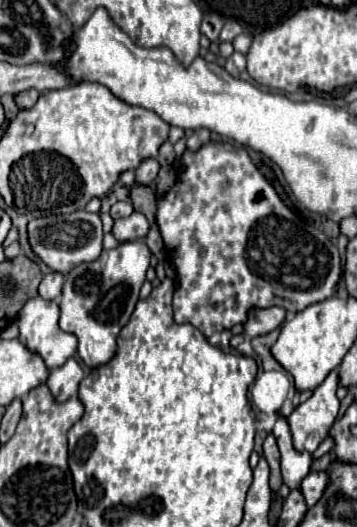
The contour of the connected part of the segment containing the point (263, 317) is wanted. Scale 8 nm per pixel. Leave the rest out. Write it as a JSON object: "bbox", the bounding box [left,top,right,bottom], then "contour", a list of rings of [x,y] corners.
{"bbox":[244,307,286,337],"contour":[[[268,307],[268,309],[252,309],[248,313],[248,321],[244,323],[244,333],[248,337],[268,335],[272,329],[280,327],[286,317],[286,309],[282,307]]]}

